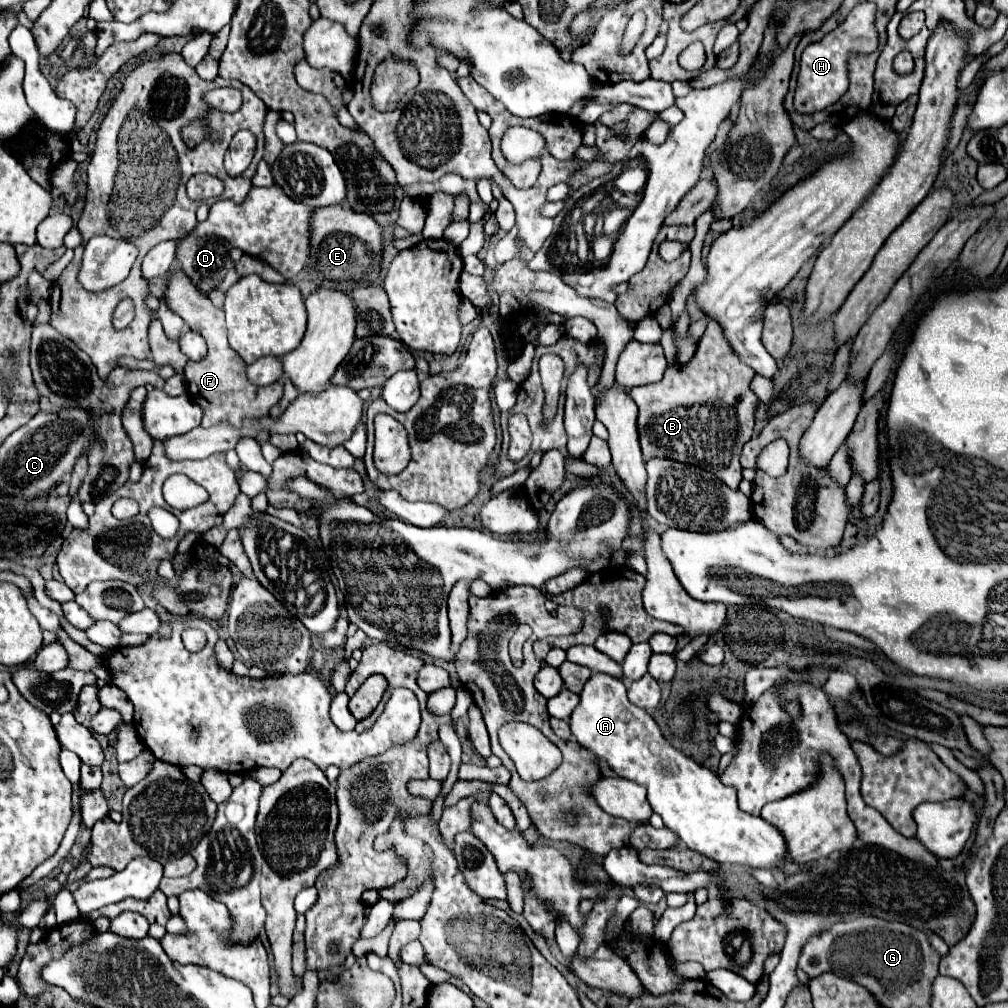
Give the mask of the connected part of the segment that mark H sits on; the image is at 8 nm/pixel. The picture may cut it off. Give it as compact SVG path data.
M866 1L853 7L847 18L821 41L805 47L801 55L801 69L795 89L795 109L799 113L815 113L835 103L847 91L845 59L851 53L865 55L877 49L877 31L875 31L875 5Z

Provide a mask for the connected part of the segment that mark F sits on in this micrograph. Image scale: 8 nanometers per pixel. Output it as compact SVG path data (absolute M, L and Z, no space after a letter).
M179 269L169 271L169 283L167 283L163 297L169 303L169 309L173 313L177 313L193 331L197 331L207 341L207 349L209 349L207 357L201 361L187 361L187 365L183 369L183 375L187 381L187 391L193 397L193 401L203 409L201 427L211 427L221 419L227 419L229 423L233 423L233 427L241 427L243 419L267 417L269 409L283 395L283 381L259 387L247 379L247 375L245 375L247 365L227 343L225 313L221 309L217 309L205 295L201 295L197 291L197 287L193 287L189 283L189 277L185 273L181 273Z

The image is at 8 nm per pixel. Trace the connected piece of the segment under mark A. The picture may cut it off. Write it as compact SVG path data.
M593 673L593 679L585 683L579 695L579 705L569 717L569 727L581 747L607 761L619 777L631 779L647 789L651 809L661 815L665 827L689 849L725 865L741 863L767 869L785 861L781 833L761 817L741 811L733 787L723 785L711 769L675 749L663 737L653 717L627 699L627 689L621 679Z

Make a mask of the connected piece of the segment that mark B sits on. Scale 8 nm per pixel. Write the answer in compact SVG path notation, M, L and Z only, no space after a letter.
M709 321L697 345L697 351L689 363L667 367L661 381L653 385L633 387L629 391L629 397L635 401L639 409L637 429L639 429L643 459L649 461L653 457L659 457L659 459L673 459L687 465L695 465L715 473L725 485L737 489L741 481L741 463L739 463L741 447L751 439L753 425L755 425L753 413L757 407L757 397L749 389L753 375L755 371L751 367L745 367L725 345L725 337L719 323Z

